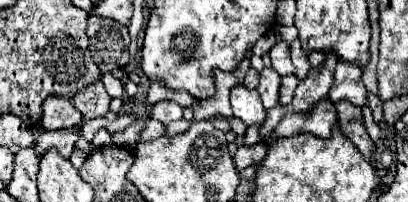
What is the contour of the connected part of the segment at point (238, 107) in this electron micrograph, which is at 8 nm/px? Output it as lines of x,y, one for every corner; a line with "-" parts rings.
234,85
230,91
234,117
242,119
246,125
262,125
266,111
260,103
260,95
256,89
248,89
244,85

